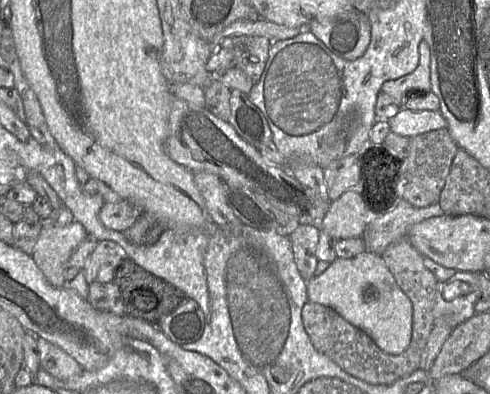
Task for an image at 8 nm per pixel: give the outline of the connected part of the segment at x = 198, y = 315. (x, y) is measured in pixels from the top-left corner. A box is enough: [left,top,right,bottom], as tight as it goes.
[157,299,205,345]

